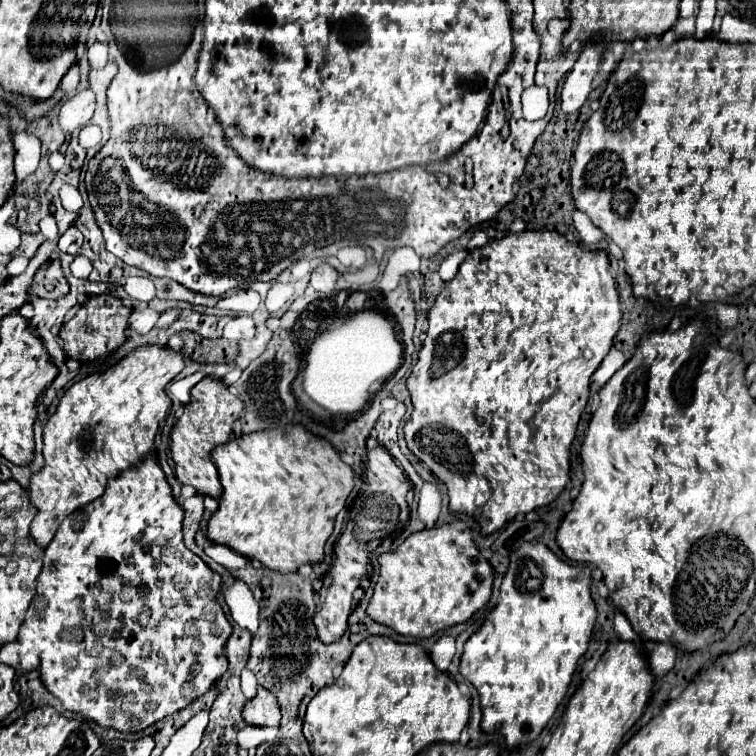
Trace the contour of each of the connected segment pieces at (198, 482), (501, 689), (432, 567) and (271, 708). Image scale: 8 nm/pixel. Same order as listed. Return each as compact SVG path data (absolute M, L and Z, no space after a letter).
M211 376L203 378L191 390L191 400L185 404L185 412L171 430L171 450L175 460L175 474L181 484L193 486L201 496L221 498L221 482L217 476L217 466L211 460L211 450L225 444L233 436L233 424L243 412L243 400L235 396L221 380Z
M537 540L521 544L511 554L509 570L503 576L501 584L499 604L481 624L481 628L465 642L459 666L463 678L467 678L479 692L483 710L483 732L501 732L507 740L507 746L513 750L521 748L541 734L543 726L549 722L559 702L563 700L579 658L587 650L595 618L597 612L591 596L589 566L567 564L543 542Z
M455 520L455 522L443 524L439 528L433 526L429 530L411 534L397 550L381 554L379 564L381 564L381 572L379 572L379 580L375 584L375 592L369 602L367 614L375 622L387 624L403 636L429 638L439 630L445 630L453 624L469 620L491 598L493 568L481 556L479 548L473 542L473 530L463 520Z
M259 686L257 696L243 708L243 718L251 726L279 726L281 708L277 698Z

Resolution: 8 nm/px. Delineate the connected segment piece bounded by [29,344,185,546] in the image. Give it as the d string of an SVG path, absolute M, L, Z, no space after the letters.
M141 346L103 372L73 384L43 428L45 466L31 478L31 500L39 514L31 536L47 546L59 524L77 508L103 494L107 480L137 464L155 444L155 436L173 406L165 386L183 370L185 354L169 346Z

